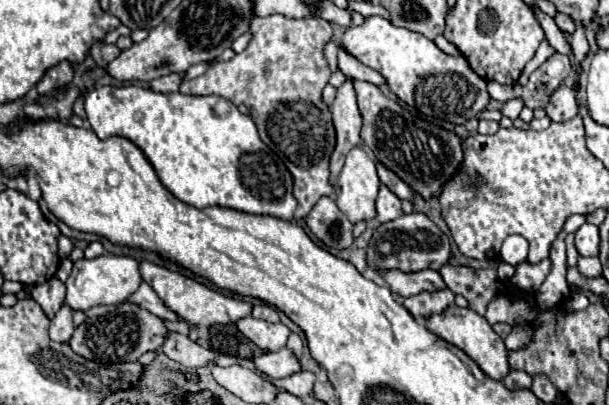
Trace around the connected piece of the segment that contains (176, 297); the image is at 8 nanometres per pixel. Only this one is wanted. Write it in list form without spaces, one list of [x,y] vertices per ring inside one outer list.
[[[143,260],[143,280],[147,284],[151,284],[151,288],[155,288],[155,292],[159,294],[159,298],[167,304],[167,308],[171,308],[173,312],[177,312],[187,324],[191,326],[213,326],[213,324],[229,324],[229,322],[237,322],[243,316],[251,314],[251,304],[237,300],[237,298],[227,298],[225,294],[207,288],[205,284],[183,276],[177,270],[169,270],[165,266],[159,266],[155,262],[145,262]]]

